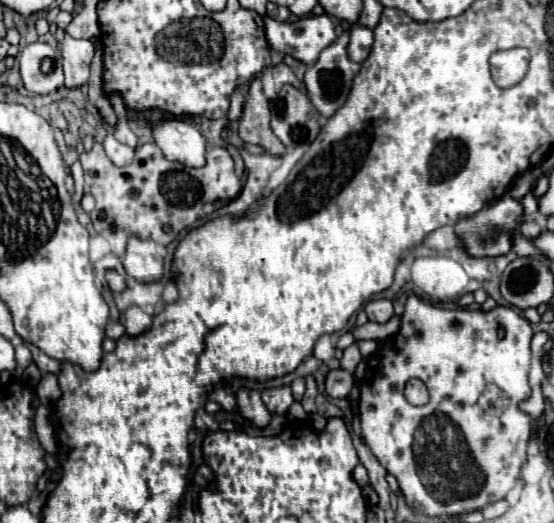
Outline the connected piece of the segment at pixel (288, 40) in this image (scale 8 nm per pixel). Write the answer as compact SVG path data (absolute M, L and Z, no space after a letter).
M307 16L298 22L276 22L266 18L266 40L272 50L288 52L304 64L318 60L318 54L336 42L336 32L332 20L322 16Z

